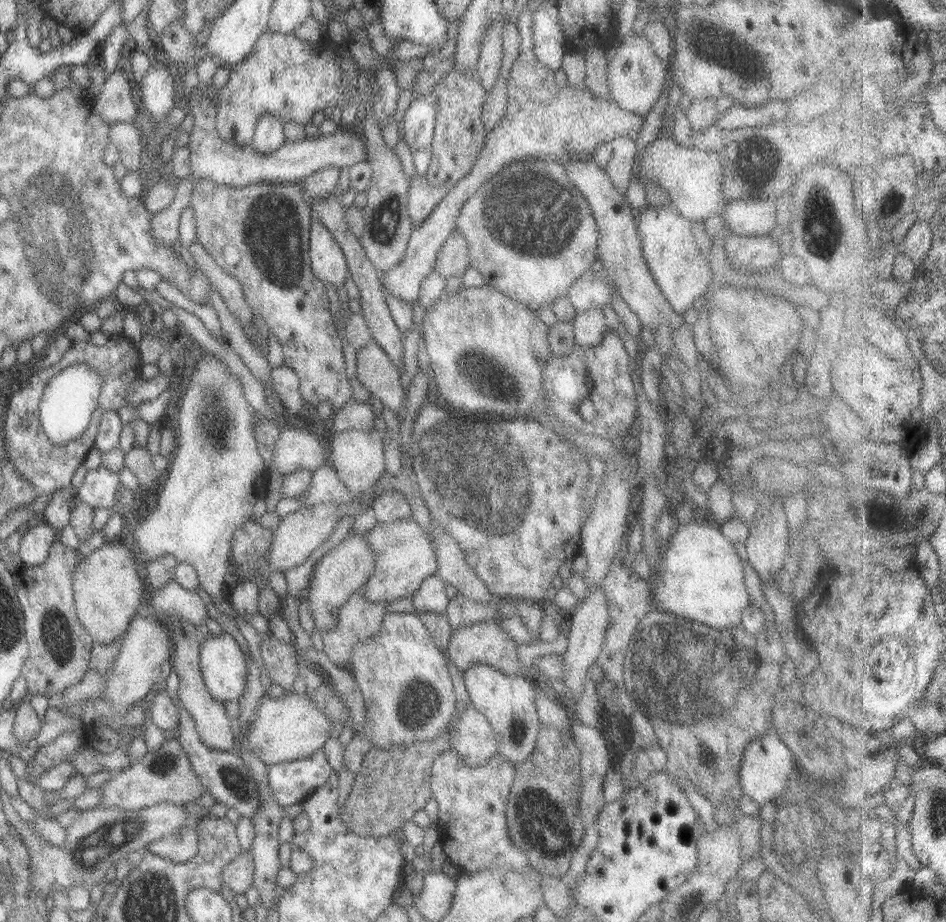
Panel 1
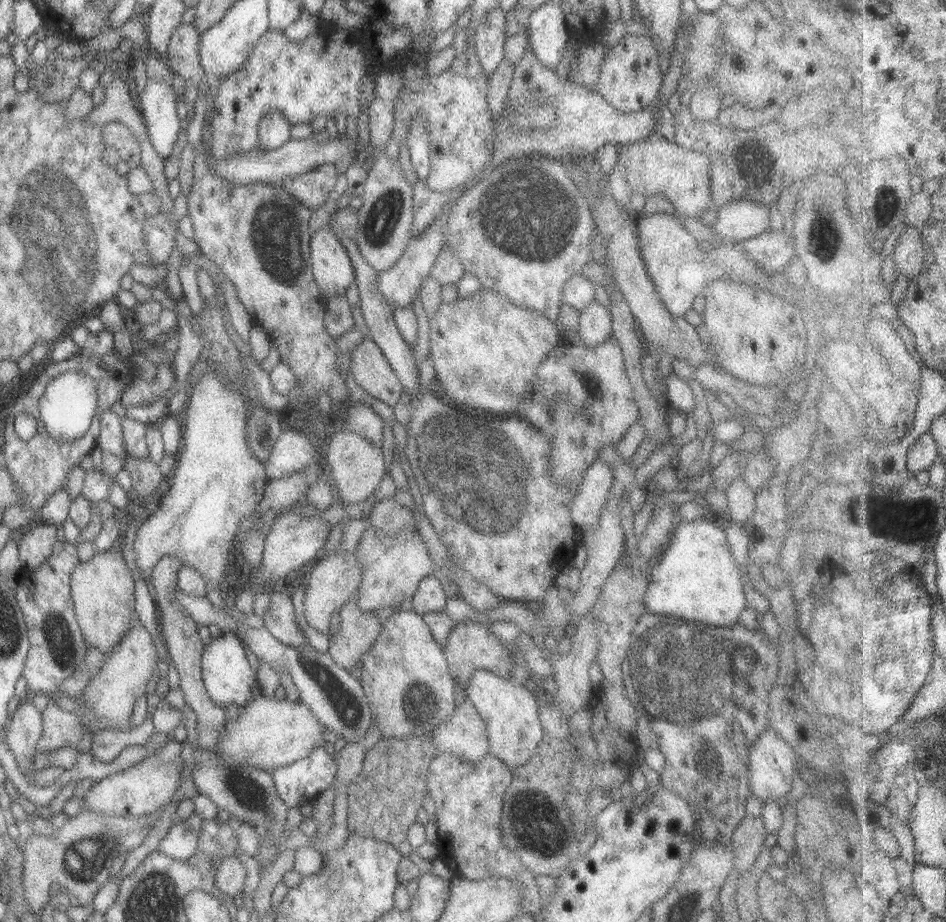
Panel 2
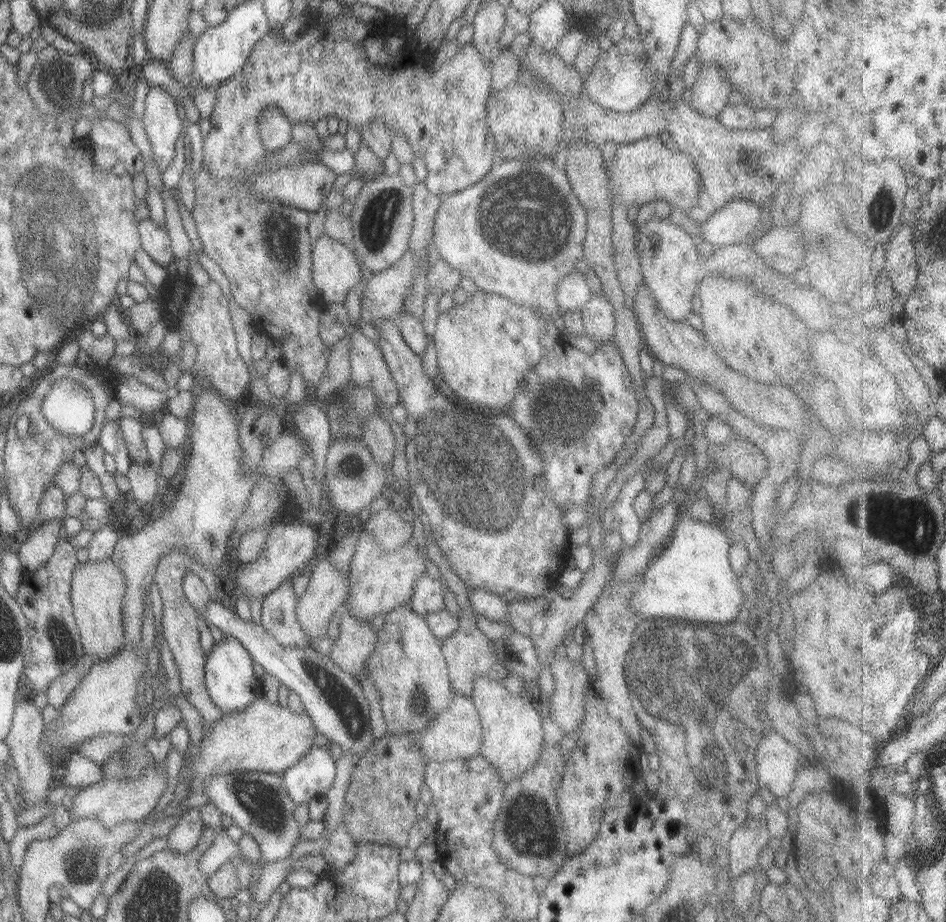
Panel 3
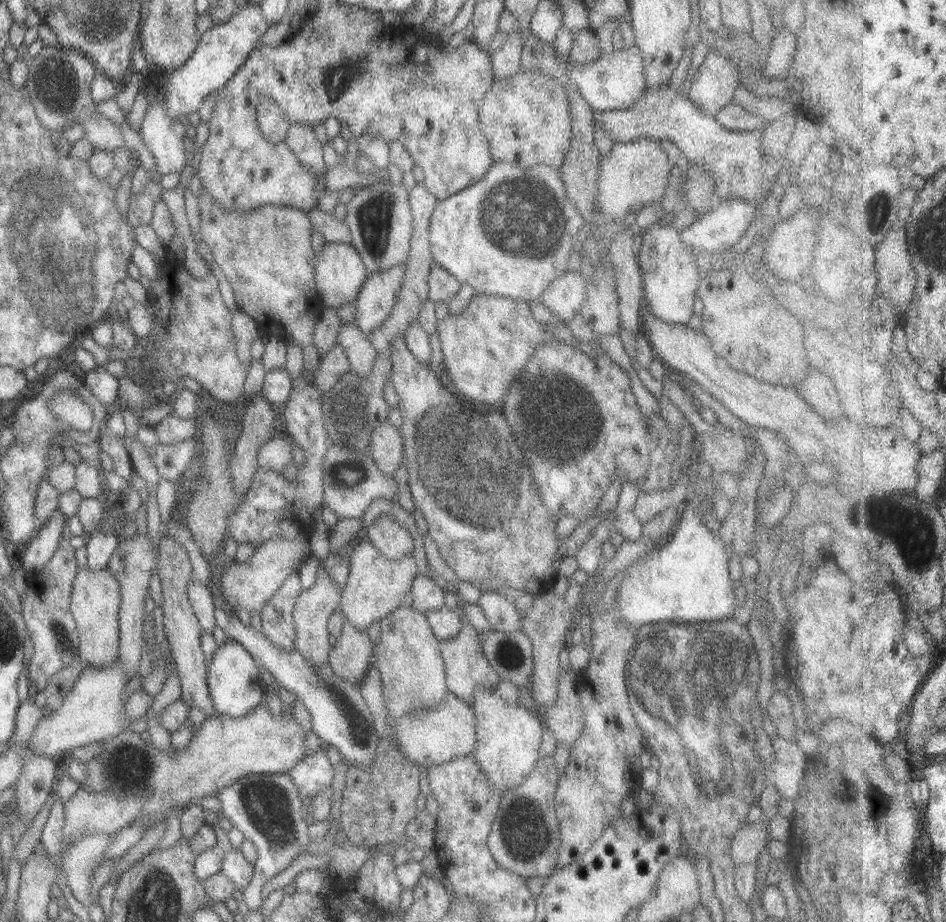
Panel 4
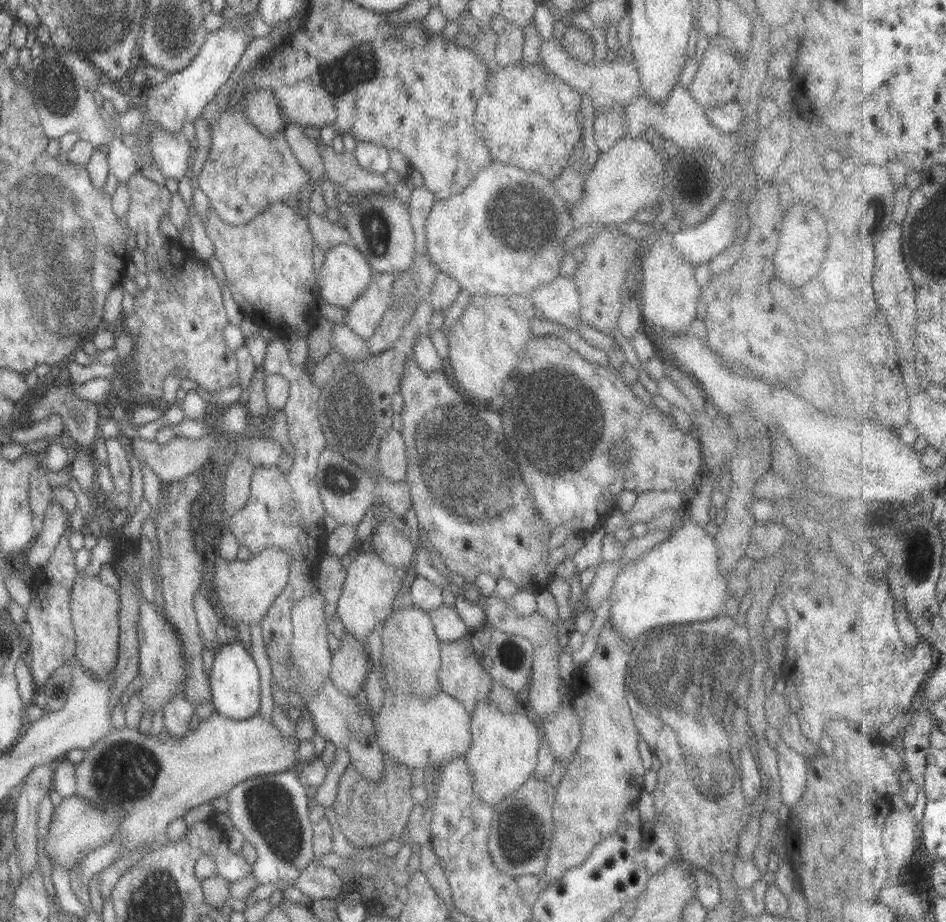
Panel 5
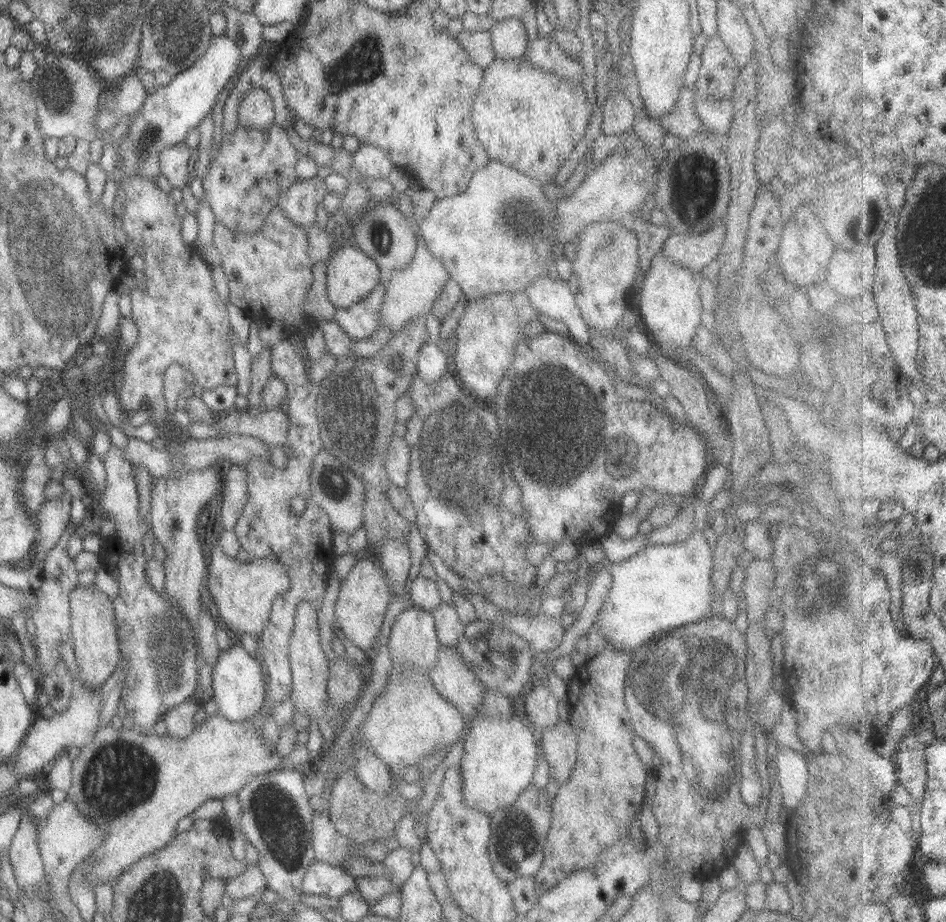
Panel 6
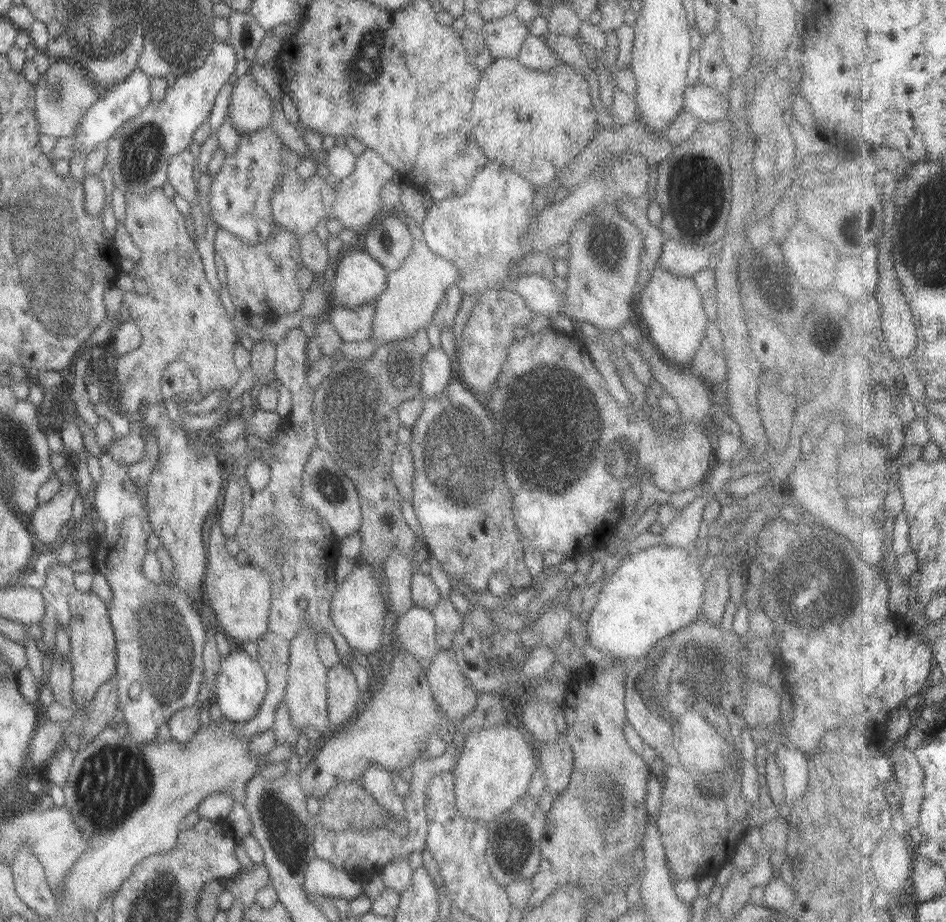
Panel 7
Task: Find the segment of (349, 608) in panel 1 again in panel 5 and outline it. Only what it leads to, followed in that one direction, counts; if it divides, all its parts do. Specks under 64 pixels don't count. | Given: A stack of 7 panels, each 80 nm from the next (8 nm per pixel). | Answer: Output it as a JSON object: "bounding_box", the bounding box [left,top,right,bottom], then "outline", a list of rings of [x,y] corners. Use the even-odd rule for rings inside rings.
{"bounding_box":[328,632,366,696],"outline":[[[344,632],[338,649],[331,651],[328,679],[341,694],[357,696],[365,678],[366,645]]]}

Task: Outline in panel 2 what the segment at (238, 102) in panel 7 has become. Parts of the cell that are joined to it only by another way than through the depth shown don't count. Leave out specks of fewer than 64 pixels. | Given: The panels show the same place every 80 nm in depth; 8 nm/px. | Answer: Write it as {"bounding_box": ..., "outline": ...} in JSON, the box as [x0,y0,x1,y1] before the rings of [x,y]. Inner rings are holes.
{"bounding_box":[257,111,290,150],"outline":[[[268,111],[257,124],[257,149],[273,150],[290,139],[290,124],[277,111]]]}

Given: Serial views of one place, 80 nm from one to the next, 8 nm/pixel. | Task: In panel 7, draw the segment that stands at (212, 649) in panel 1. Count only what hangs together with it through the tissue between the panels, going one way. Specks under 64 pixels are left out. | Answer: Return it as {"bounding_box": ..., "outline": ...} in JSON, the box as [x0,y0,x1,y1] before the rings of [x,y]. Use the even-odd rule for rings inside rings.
{"bounding_box":[213,646,266,723],"outline":[[[233,646],[228,655],[220,660],[220,667],[214,682],[213,699],[219,707],[221,717],[231,723],[249,721],[257,712],[266,691],[266,680],[258,662],[249,658],[237,646]]]}

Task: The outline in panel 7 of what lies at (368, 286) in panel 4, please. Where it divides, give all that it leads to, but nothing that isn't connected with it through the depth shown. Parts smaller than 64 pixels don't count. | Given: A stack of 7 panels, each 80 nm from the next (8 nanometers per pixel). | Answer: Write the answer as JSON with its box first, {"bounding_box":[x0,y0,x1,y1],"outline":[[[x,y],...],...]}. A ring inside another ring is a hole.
{"bounding_box":[326,301,375,342],"outline":[[[375,301],[357,309],[345,309],[336,306],[329,312],[326,320],[331,323],[339,339],[345,342],[357,342],[369,339],[371,322],[375,312]]]}

